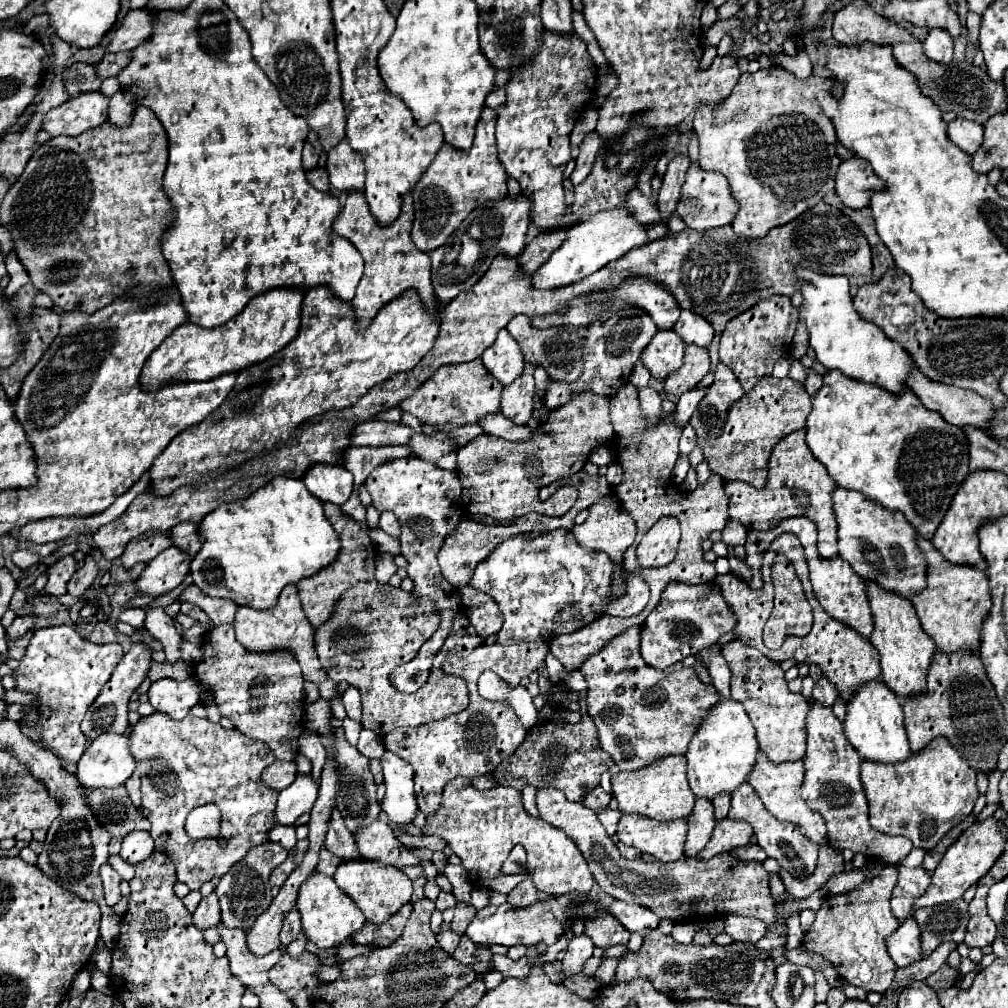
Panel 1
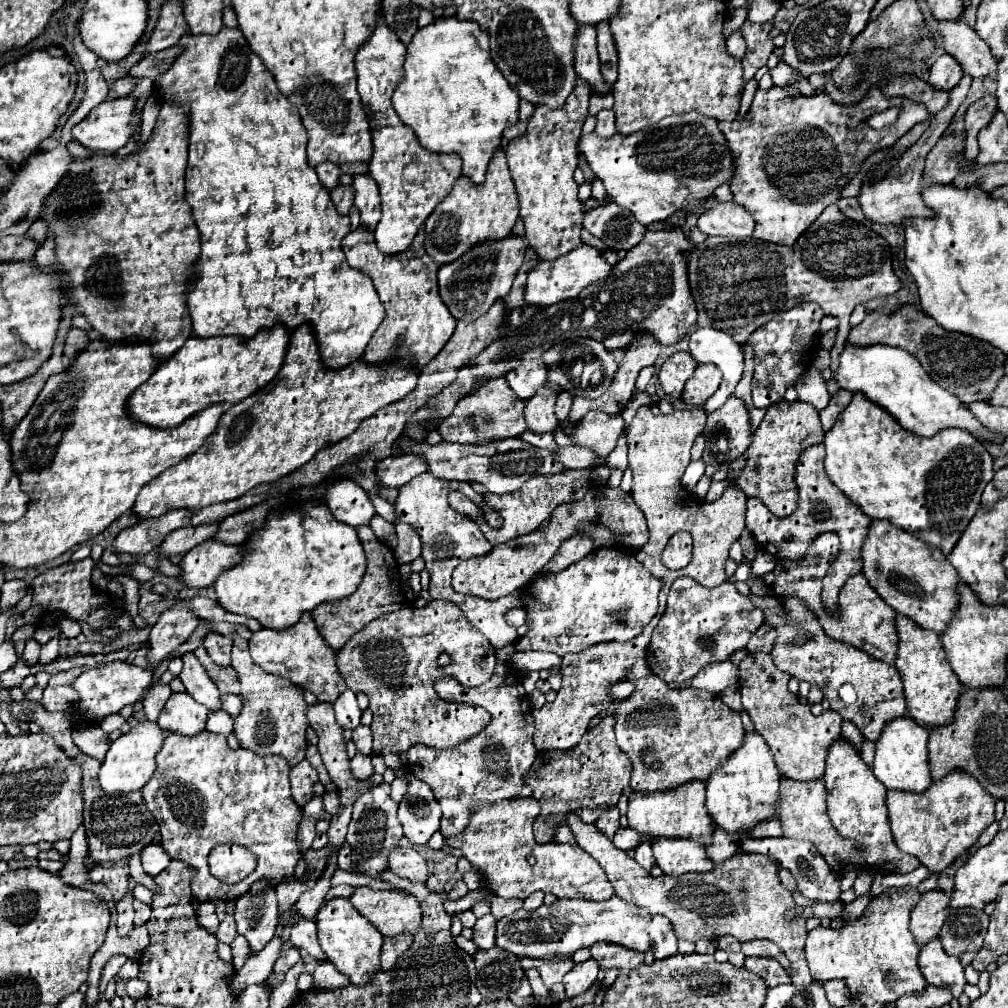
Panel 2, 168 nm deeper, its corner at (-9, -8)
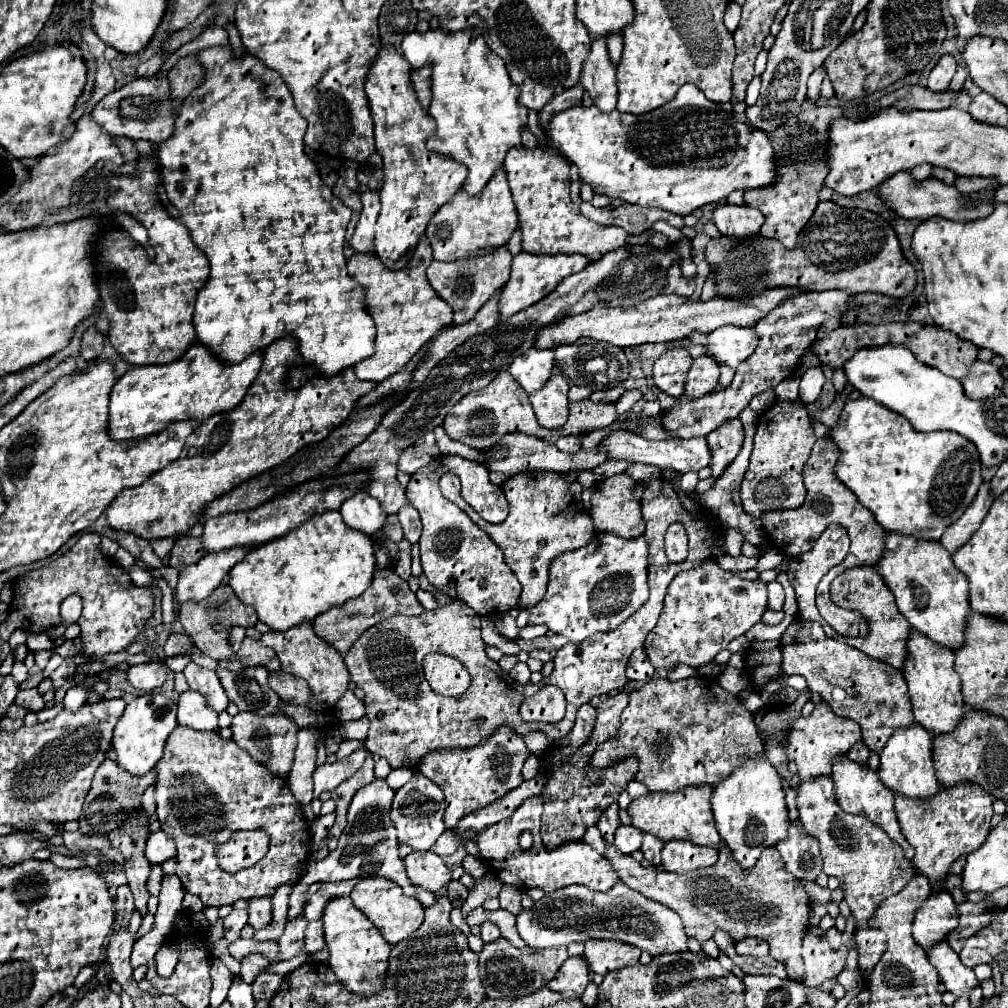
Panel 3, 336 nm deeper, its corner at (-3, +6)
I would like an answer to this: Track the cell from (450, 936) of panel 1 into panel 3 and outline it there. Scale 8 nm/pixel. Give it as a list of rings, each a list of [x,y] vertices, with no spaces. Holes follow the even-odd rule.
[[[486,922],[486,924],[482,924],[482,934],[480,934],[480,938],[488,944],[488,942],[494,942],[494,940],[498,940],[500,938],[500,930],[492,924],[492,922]]]

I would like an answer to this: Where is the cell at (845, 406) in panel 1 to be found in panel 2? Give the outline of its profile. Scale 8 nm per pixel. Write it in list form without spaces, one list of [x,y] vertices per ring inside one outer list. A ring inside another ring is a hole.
[[[864,394],[852,396],[850,404],[826,432],[822,444],[826,448],[826,474],[856,506],[862,508],[864,514],[888,520],[894,526],[916,534],[920,540],[938,546],[944,554],[950,554],[960,534],[976,514],[982,490],[994,476],[994,458],[966,430],[948,428],[936,432],[932,438],[920,438],[918,434],[904,430],[892,414],[882,410],[882,406],[876,406]]]

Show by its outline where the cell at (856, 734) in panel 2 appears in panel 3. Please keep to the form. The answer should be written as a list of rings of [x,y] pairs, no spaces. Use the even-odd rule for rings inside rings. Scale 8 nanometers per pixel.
[[[858,742],[858,744],[854,746],[854,750],[848,754],[850,760],[854,760],[854,762],[858,762],[858,764],[862,764],[862,766],[868,766],[868,756],[870,756],[870,750],[866,748],[864,742]]]

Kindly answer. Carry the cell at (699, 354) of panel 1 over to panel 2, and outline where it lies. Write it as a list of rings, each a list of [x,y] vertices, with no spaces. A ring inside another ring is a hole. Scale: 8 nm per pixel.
[[[698,364],[694,376],[684,386],[682,400],[690,406],[700,408],[718,386],[720,386],[720,370],[716,370],[716,366]]]

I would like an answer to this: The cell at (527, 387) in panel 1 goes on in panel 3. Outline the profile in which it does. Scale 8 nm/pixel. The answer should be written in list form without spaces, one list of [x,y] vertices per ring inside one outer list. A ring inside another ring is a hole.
[[[554,374],[546,382],[546,388],[540,388],[538,392],[530,394],[534,414],[544,428],[562,428],[562,424],[566,424],[570,404],[568,388],[568,380],[562,374]]]

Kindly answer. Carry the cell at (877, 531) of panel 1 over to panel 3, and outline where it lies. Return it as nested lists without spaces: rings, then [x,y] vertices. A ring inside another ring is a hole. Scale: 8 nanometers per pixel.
[[[888,532],[884,542],[886,550],[876,568],[886,586],[892,590],[902,616],[914,630],[928,636],[936,644],[954,652],[962,648],[966,620],[970,614],[970,594],[968,580],[952,564],[950,552],[938,542],[920,542],[912,536],[894,532]]]

